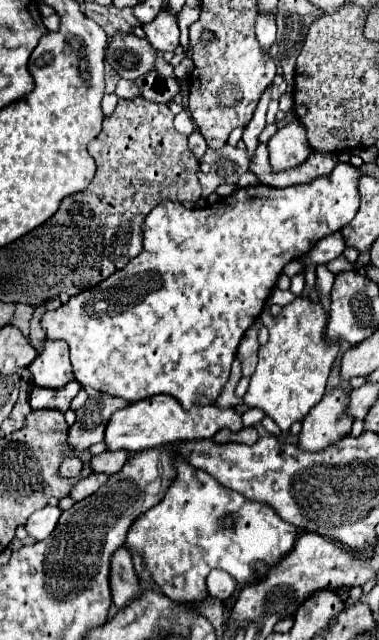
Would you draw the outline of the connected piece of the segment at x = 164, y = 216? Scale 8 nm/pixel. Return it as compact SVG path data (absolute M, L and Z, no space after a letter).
M339 162L333 172L329 176L321 176L315 178L311 182L305 184L293 184L287 188L271 188L271 186L247 186L247 188L237 188L231 196L221 198L205 208L193 208L187 210L183 208L183 204L179 202L161 202L159 206L155 206L143 222L143 252L135 258L129 260L129 264L121 270L117 270L117 274L111 274L109 278L105 278L105 282L99 282L93 290L85 290L73 298L69 298L67 304L63 304L57 310L51 310L43 316L41 326L47 332L47 338L53 340L65 340L71 348L71 366L73 366L73 374L75 380L81 386L91 386L99 392L107 392L111 396L119 396L125 398L129 402L137 402L155 394L171 394L173 398L177 398L181 402L181 406L185 410L199 406L199 404L213 404L221 392L221 388L225 386L227 378L229 378L229 368L231 362L235 360L237 354L237 346L245 334L245 330L259 318L267 298L271 296L275 282L283 270L285 264L289 264L295 258L305 256L321 238L339 232L341 228L345 228L353 216L359 210L359 190L357 190L357 182L363 176L363 172L353 166L353 164L343 164Z

